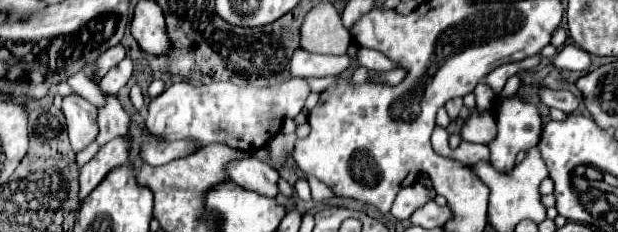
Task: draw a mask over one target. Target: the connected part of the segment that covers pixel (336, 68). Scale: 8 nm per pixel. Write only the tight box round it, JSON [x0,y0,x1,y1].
[291,48,349,78]

